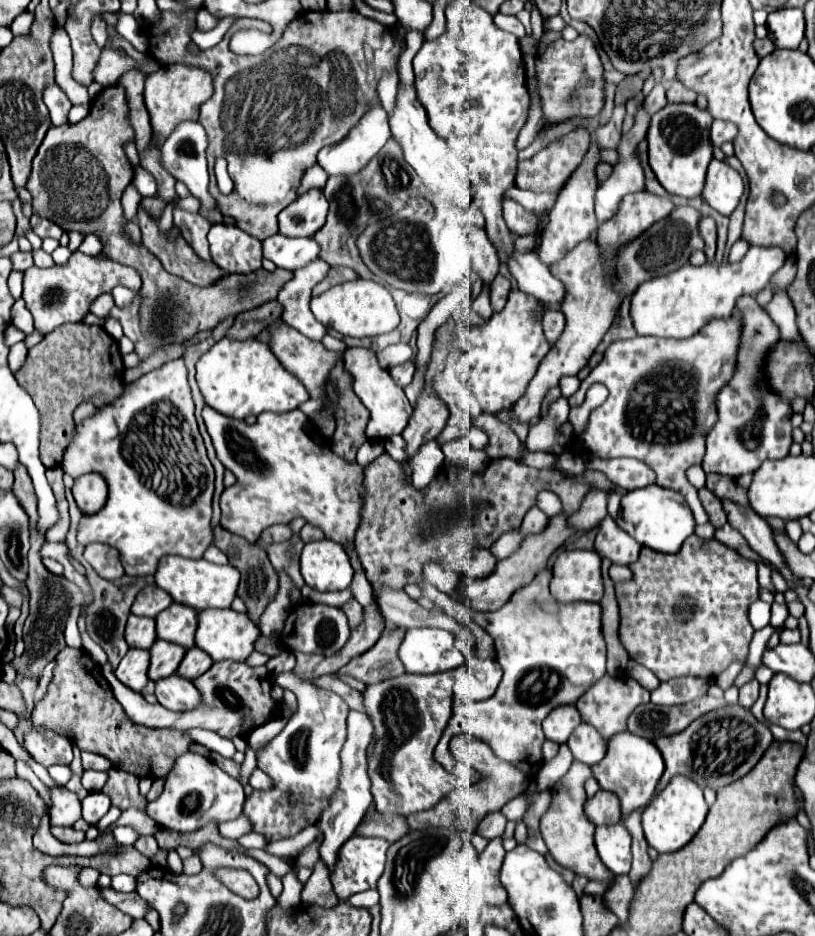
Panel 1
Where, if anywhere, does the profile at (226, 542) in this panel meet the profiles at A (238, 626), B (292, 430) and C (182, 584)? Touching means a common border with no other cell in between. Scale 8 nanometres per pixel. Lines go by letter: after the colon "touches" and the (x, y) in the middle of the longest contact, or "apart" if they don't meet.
A: touches (250, 619)
B: touches (236, 534)
C: touches (239, 578)

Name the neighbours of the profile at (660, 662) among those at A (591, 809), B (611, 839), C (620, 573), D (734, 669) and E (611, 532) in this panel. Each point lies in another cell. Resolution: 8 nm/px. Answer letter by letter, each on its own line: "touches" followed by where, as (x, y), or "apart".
A: apart
B: apart
C: touches (626, 579)
D: touches (728, 666)
E: touches (637, 558)

